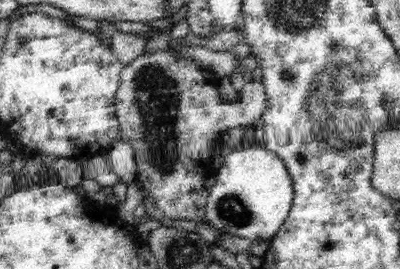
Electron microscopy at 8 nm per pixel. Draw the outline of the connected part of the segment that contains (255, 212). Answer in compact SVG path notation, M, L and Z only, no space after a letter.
M247 148L227 154L225 164L217 172L217 182L211 186L205 216L219 234L229 232L237 238L253 238L255 242L273 240L287 222L293 208L295 188L285 162L267 148Z

